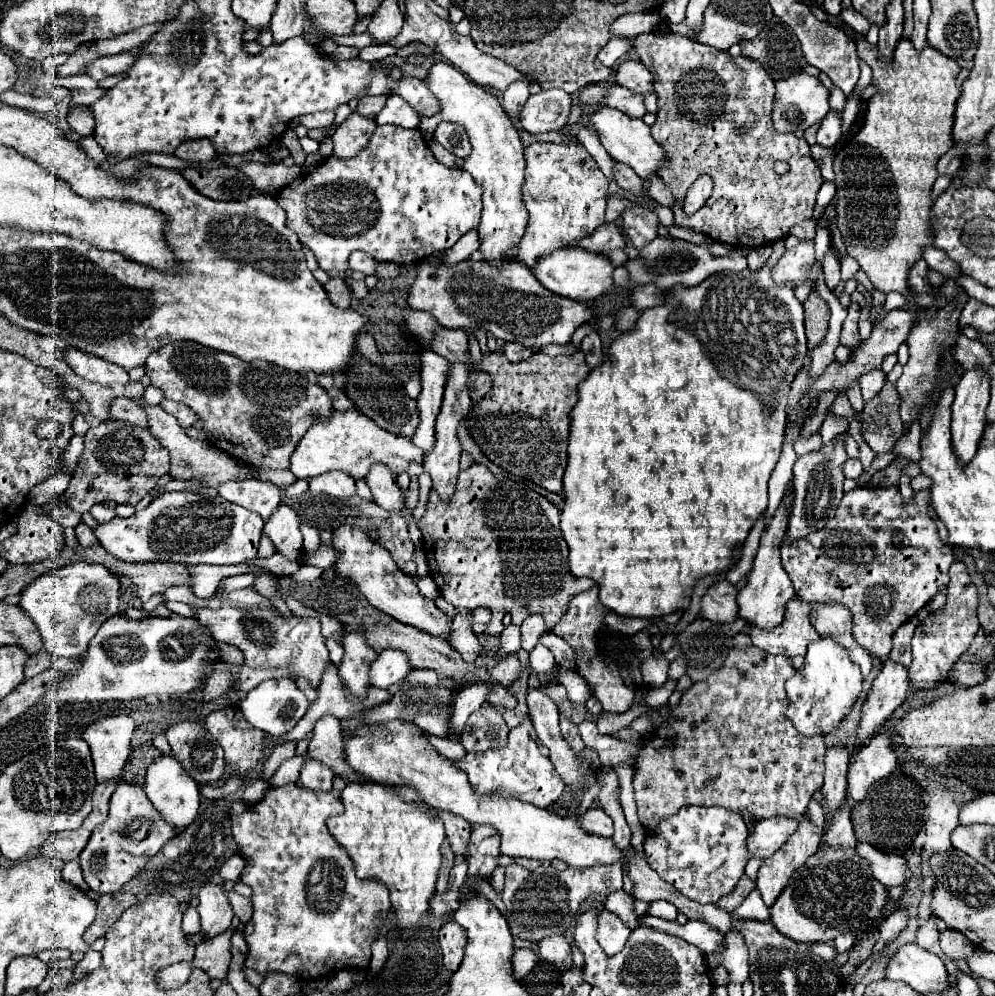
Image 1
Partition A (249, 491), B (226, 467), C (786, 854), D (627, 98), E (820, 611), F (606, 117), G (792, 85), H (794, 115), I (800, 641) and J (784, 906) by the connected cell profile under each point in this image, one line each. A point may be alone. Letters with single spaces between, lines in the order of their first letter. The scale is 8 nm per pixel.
A
B
C
D
E
F
G H
I
J

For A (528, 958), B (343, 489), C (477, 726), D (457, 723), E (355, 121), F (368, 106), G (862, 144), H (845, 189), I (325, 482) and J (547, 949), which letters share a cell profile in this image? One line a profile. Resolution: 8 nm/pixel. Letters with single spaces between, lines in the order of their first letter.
A
B I
C
D
E
F
G H
J

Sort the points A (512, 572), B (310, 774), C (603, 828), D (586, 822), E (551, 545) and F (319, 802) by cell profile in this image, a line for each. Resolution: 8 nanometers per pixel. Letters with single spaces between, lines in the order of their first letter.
A E
B
C D
F

